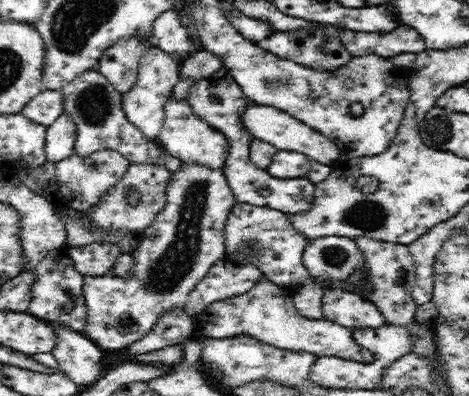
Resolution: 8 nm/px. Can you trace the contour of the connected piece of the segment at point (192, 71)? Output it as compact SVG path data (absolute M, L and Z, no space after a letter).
M206 49L187 56L186 63L182 67L182 79L173 87L174 94L178 97L187 97L187 85L191 77L209 76L214 72L225 70L226 60L222 54L214 53Z

